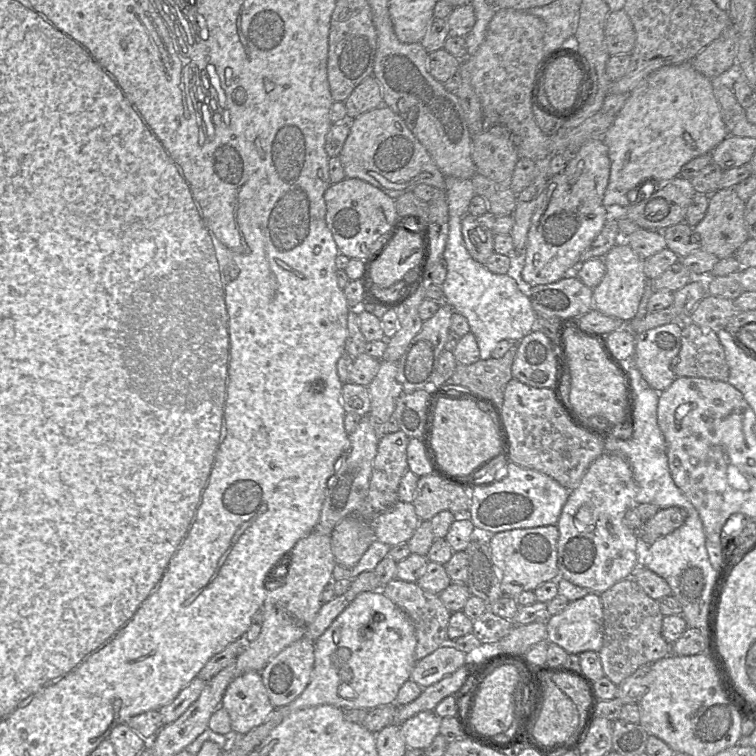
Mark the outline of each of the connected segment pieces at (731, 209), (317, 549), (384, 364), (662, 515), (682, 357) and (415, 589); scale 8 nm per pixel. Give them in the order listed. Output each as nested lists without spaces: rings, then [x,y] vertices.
[[[734,188],[718,189],[709,195],[709,205],[704,218],[694,227],[701,249],[719,260],[735,254],[750,238],[745,223],[745,202]]]
[[[314,530],[298,540],[288,552],[291,565],[289,571],[286,566],[284,576],[272,577],[272,573],[266,572],[261,632],[254,641],[242,644],[235,661],[234,677],[249,671],[260,672],[279,652],[301,639],[322,605],[321,593],[332,580],[332,572],[336,564],[331,550],[330,536]]]
[[[379,360],[379,369],[367,386],[370,411],[369,420],[380,439],[385,433],[385,423],[392,416],[397,398],[403,393],[397,381],[397,362]]]
[[[680,507],[659,509],[647,521],[643,522],[641,533],[637,534],[641,544],[650,546],[659,538],[680,527],[686,519],[686,511]]]
[[[684,322],[674,375],[727,381],[729,368],[717,333]]]
[[[397,578],[390,580],[380,589],[411,620],[416,635],[415,663],[435,651],[446,640],[446,631],[451,612],[442,603],[439,594],[422,589],[416,582]]]

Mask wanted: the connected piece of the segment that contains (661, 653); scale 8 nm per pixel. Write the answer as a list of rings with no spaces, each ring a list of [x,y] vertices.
[[[633,578],[618,581],[600,594],[603,610],[603,645],[598,652],[603,672],[615,685],[643,664],[653,664],[670,654],[670,643],[662,635],[662,615],[657,600],[648,596]]]

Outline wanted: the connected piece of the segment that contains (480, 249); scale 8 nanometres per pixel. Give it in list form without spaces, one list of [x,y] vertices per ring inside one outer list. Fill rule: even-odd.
[[[468,213],[462,220],[462,236],[470,255],[485,264],[494,253],[494,232],[477,221],[477,216]]]

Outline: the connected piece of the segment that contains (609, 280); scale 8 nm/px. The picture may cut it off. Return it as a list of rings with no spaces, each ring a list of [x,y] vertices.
[[[619,241],[605,254],[603,261],[606,273],[601,282],[593,288],[594,309],[619,319],[622,323],[629,323],[636,317],[648,280],[644,270],[644,259],[627,243]]]

